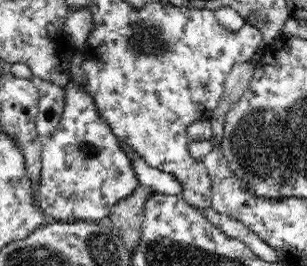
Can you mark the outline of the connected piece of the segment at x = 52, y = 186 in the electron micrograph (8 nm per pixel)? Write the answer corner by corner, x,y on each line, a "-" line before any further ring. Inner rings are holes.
69,80
64,86
63,86
63,96
64,96
64,106
63,106
63,113
61,114
61,118
59,120
59,123
56,125
56,128
51,132
50,135
47,135
47,137
42,137
42,171
41,171
41,182
40,182
40,188
36,191
36,199
40,206
40,210
46,214
46,216
49,218
54,218
55,220
62,221
68,220
68,222
74,222
77,218
79,220
83,221
89,221
94,222
95,220
102,220
102,218
109,217
111,214
112,208
120,200
126,199
136,188
138,188
139,178
136,177
136,172
133,170
133,163
131,162
131,159
121,148
121,143
117,140
116,135
112,132
112,127
110,125
106,124
104,120
102,120
102,117
98,115
98,109
96,109
96,105
94,105
94,102
92,102
92,95
88,94
85,90
85,87
82,87
82,85
76,83
76,81

